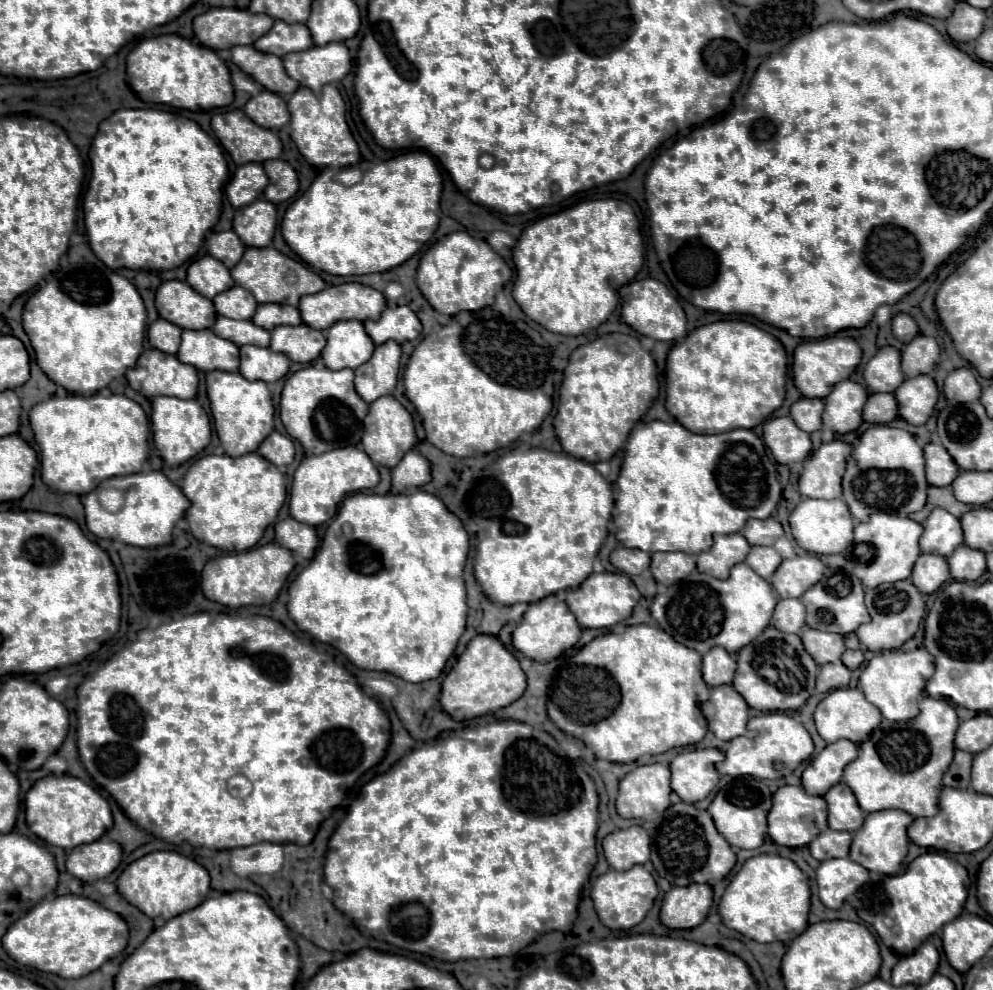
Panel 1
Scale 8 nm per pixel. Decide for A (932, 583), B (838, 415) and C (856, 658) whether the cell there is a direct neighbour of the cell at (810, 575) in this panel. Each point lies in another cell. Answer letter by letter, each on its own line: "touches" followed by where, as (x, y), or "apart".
A: apart
B: apart
C: apart

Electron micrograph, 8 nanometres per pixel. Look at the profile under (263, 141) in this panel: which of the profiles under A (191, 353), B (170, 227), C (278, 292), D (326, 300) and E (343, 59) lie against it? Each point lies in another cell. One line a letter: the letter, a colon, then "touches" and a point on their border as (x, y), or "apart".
A: apart
B: touches (221, 147)
C: apart
D: apart
E: apart

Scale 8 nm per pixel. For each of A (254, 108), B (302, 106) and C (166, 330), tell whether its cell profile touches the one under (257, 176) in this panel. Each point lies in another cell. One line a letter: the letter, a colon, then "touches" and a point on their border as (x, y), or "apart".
A: apart
B: apart
C: apart

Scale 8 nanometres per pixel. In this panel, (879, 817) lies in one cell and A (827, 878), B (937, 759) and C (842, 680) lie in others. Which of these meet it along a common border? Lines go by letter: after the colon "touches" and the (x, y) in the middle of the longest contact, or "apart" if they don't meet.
A: touches (859, 865)
B: touches (892, 808)
C: apart

